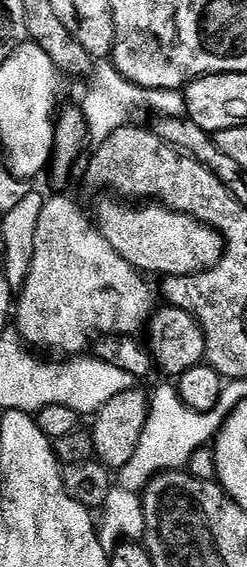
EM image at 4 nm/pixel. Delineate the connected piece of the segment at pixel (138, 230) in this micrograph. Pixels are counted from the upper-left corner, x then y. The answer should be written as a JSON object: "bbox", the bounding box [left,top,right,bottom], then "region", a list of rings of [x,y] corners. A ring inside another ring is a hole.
{"bbox":[95,195,225,278],"region":[[[105,195],[97,205],[95,224],[103,239],[127,264],[142,274],[161,273],[162,278],[189,277],[219,263],[225,251],[225,238],[212,225],[197,221],[188,213],[174,213],[156,203],[130,203]],[[141,205],[141,206],[137,206]]]}

